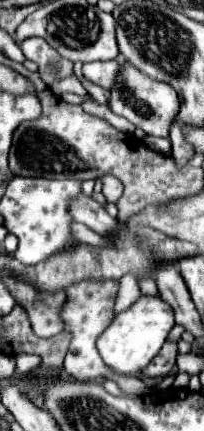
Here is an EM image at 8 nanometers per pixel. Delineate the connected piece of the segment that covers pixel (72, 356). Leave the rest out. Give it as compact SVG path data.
M85 279L73 283L65 289L65 303L61 307L61 319L65 323L65 331L71 335L71 345L65 357L65 371L73 379L99 379L107 377L109 369L95 349L97 337L113 323L115 319L115 297L117 297L117 281L115 279Z

